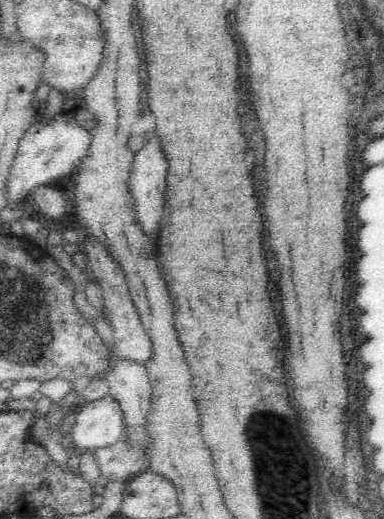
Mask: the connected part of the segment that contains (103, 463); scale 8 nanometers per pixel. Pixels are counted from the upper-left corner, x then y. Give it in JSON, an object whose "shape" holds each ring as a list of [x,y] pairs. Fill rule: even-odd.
{"shape":[[[127,441],[94,450],[93,456],[99,466],[100,475],[109,481],[127,480],[148,471],[150,462],[141,445],[133,447]]]}

